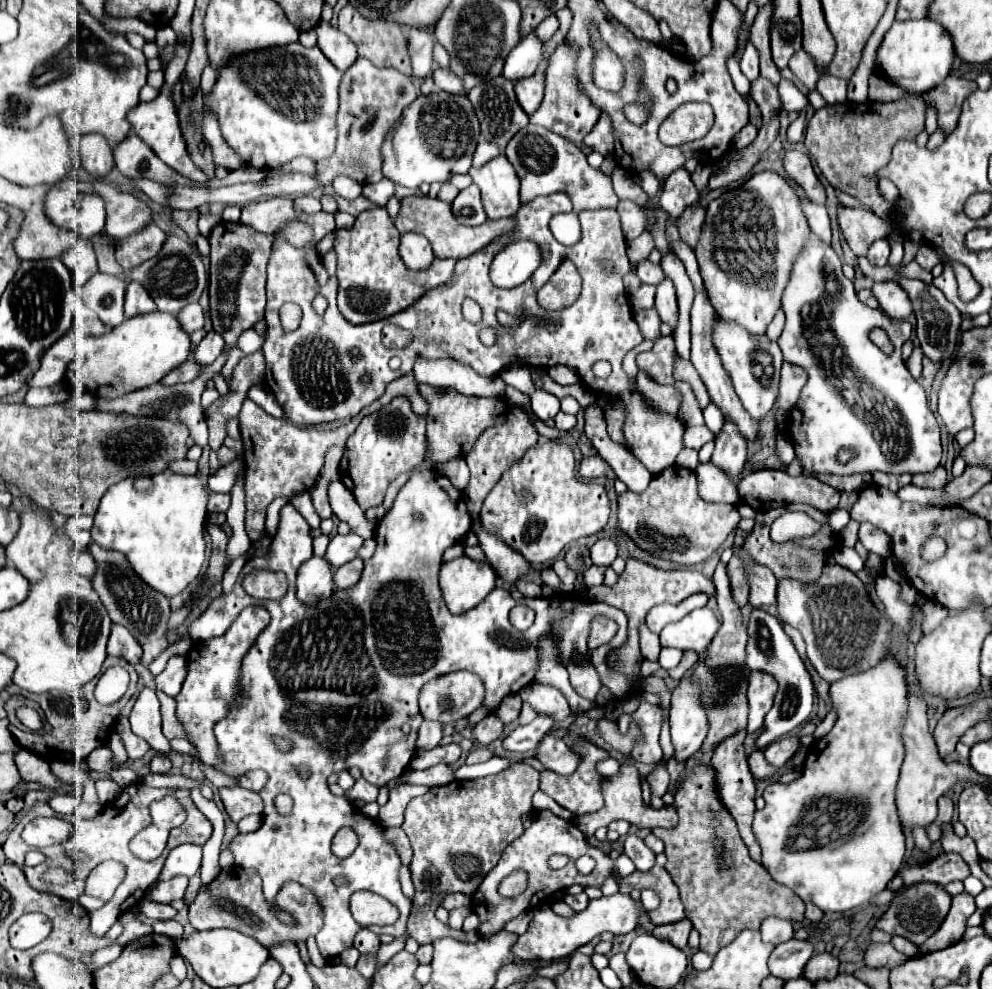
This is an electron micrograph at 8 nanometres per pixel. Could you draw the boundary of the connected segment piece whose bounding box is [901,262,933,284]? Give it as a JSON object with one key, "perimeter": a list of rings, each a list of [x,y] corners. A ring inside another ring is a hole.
{"perimeter":[[[911,262],[911,264],[907,264],[905,268],[901,268],[901,274],[903,274],[903,276],[907,276],[907,278],[917,278],[917,280],[923,280],[923,282],[927,282],[927,284],[933,280],[931,272],[923,270],[917,262]]]}

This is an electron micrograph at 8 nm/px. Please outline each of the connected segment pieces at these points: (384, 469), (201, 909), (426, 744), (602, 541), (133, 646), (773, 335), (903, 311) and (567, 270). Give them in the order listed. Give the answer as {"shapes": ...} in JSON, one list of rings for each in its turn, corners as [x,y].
{"shapes":[[[[405,396],[393,398],[381,410],[365,416],[355,434],[349,436],[345,446],[345,464],[341,470],[343,484],[353,492],[357,504],[367,510],[383,504],[385,490],[401,472],[413,470],[425,458],[425,430],[427,420],[411,410],[411,402]]],[[[239,866],[221,870],[221,874],[211,882],[211,886],[197,894],[195,902],[189,906],[189,922],[195,930],[213,930],[213,928],[233,928],[241,934],[257,938],[263,946],[271,942],[271,938],[295,938],[295,942],[303,940],[297,924],[283,924],[275,910],[271,910],[271,902],[265,900],[260,876],[255,870],[243,870]]],[[[423,722],[419,728],[419,740],[417,748],[419,750],[431,750],[437,748],[443,738],[443,724],[441,722]]],[[[599,538],[591,546],[591,560],[597,566],[609,566],[617,556],[617,544],[611,538]]],[[[115,624],[111,630],[111,636],[109,636],[107,654],[123,658],[129,664],[137,664],[141,660],[141,650],[139,650],[139,644],[135,642],[135,638],[131,638],[131,634],[127,634],[127,630],[123,630],[123,626],[115,626]]],[[[779,310],[779,312],[775,314],[775,318],[773,318],[773,322],[771,322],[769,328],[767,328],[767,338],[769,338],[771,342],[777,342],[777,340],[779,340],[781,330],[783,330],[783,324],[785,324],[785,314]]],[[[875,282],[873,284],[873,294],[879,300],[881,310],[893,318],[893,320],[905,320],[913,314],[911,302],[901,290],[901,286],[895,286],[895,282]]],[[[563,262],[551,276],[551,280],[539,290],[537,298],[539,304],[543,304],[549,310],[561,310],[565,306],[571,306],[575,298],[581,292],[581,278],[571,262]]]]}

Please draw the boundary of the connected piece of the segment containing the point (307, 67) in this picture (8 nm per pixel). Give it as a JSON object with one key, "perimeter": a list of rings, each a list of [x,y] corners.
{"perimeter":[[[293,42],[293,44],[285,44],[285,46],[273,46],[273,48],[263,48],[263,50],[251,50],[245,54],[237,54],[233,58],[229,58],[223,68],[219,68],[217,74],[217,82],[211,88],[211,92],[203,98],[203,110],[209,114],[217,116],[221,134],[225,138],[225,142],[241,156],[241,160],[251,166],[251,168],[277,168],[285,162],[289,162],[295,156],[309,156],[315,162],[323,162],[327,160],[333,152],[335,152],[335,144],[337,144],[337,110],[339,110],[339,78],[343,76],[343,72],[339,72],[319,50],[319,46],[313,48],[305,48],[301,42]]]}

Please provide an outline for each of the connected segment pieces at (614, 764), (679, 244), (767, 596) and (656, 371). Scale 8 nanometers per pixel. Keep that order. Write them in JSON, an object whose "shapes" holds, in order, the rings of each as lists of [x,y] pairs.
{"shapes":[[[[605,758],[605,760],[599,760],[599,762],[597,762],[597,768],[599,768],[599,774],[611,776],[611,774],[617,774],[619,762],[613,760],[613,758]]],[[[673,240],[673,242],[671,242],[671,246],[673,246],[675,256],[685,264],[687,274],[689,274],[689,278],[691,278],[693,286],[695,286],[695,288],[703,288],[703,280],[701,280],[701,276],[699,276],[697,258],[695,258],[693,248],[691,248],[687,242],[683,242],[683,240]]],[[[747,558],[747,574],[751,578],[751,594],[749,594],[751,606],[763,608],[763,606],[775,604],[777,602],[777,584],[779,582],[773,576],[773,572],[767,570],[765,566],[755,566]]],[[[661,336],[649,352],[637,356],[637,366],[647,370],[647,374],[651,374],[651,378],[655,378],[655,382],[659,384],[675,384],[675,356],[677,354],[673,348],[673,336]]]]}

